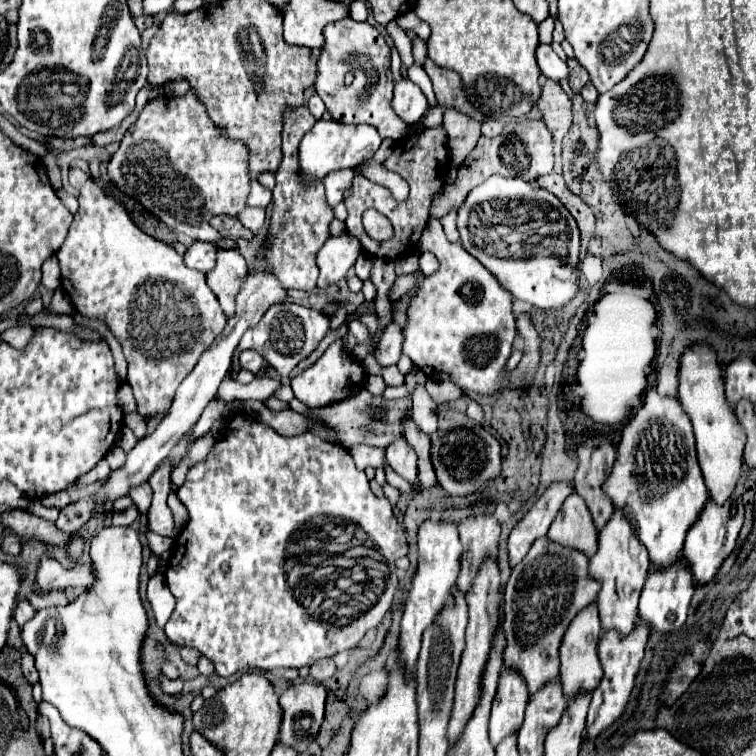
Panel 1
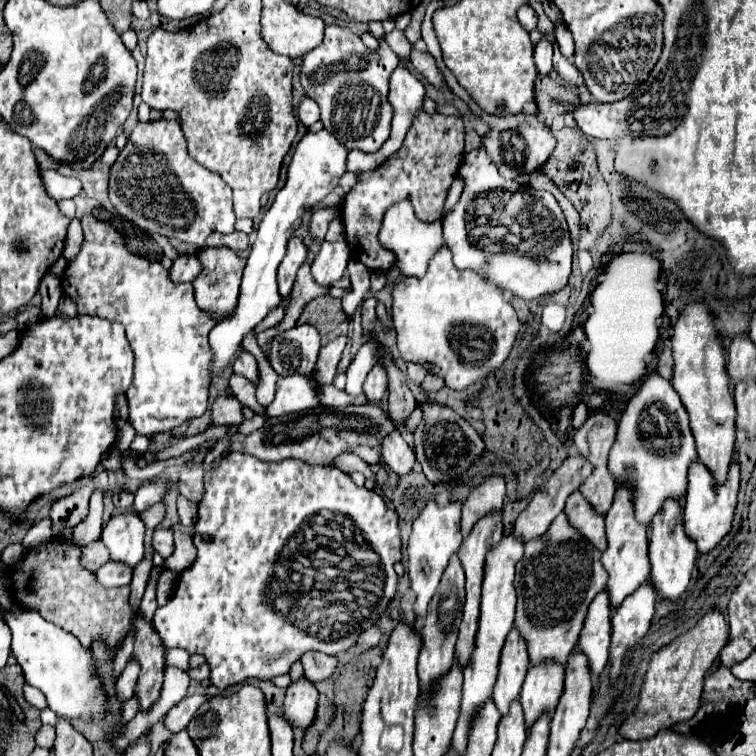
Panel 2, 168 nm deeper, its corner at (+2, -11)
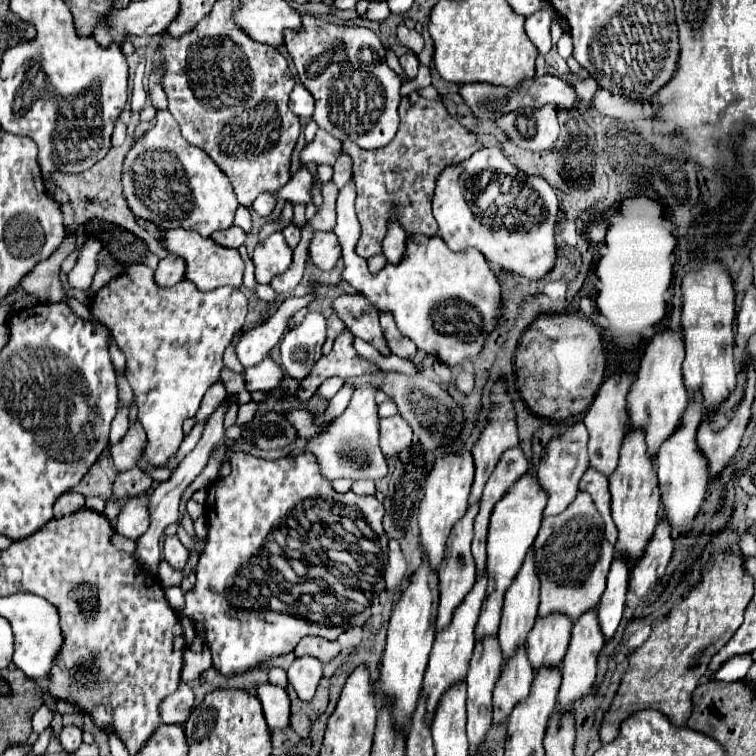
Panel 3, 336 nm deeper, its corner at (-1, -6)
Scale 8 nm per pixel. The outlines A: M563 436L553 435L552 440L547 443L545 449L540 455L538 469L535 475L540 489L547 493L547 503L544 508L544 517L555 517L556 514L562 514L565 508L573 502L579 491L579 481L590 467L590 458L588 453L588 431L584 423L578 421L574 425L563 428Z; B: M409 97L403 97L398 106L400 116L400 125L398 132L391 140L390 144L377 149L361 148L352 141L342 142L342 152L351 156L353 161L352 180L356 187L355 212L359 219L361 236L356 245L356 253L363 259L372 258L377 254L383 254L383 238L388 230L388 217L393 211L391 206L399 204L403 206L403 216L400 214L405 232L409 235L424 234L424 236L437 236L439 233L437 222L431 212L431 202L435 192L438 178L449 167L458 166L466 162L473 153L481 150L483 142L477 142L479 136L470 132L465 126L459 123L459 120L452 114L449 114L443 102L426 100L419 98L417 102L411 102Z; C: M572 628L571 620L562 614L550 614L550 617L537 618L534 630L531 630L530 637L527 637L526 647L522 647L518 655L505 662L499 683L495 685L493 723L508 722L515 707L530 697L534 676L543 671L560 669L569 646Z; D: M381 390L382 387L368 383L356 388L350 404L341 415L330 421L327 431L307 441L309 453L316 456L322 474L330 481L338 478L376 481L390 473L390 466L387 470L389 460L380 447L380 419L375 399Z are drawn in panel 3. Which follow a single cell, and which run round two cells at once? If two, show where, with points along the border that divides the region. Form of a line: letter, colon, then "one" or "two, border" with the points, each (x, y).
A: one
B: one
C: two, border (526, 647), (527, 663), (536, 674)
D: one

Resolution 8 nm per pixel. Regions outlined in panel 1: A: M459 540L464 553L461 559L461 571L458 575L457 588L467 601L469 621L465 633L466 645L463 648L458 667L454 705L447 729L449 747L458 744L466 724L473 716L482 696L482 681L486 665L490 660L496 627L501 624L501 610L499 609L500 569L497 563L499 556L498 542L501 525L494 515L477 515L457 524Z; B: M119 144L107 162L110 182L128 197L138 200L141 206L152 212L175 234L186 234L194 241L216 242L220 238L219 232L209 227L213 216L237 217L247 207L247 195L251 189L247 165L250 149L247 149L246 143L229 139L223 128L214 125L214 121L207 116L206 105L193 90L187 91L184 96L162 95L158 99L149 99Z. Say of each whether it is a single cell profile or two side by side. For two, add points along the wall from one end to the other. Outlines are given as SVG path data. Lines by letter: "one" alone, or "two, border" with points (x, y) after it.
A: two, border (496, 561), (487, 560), (478, 569), (465, 597)
B: one

